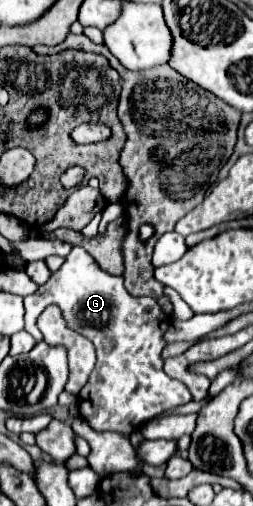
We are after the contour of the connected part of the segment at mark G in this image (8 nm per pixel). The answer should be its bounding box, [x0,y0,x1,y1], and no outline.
[24,246,192,434]

